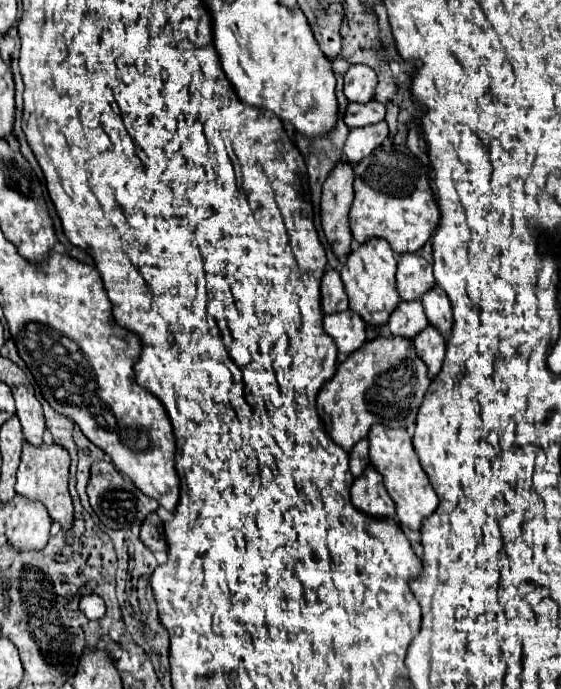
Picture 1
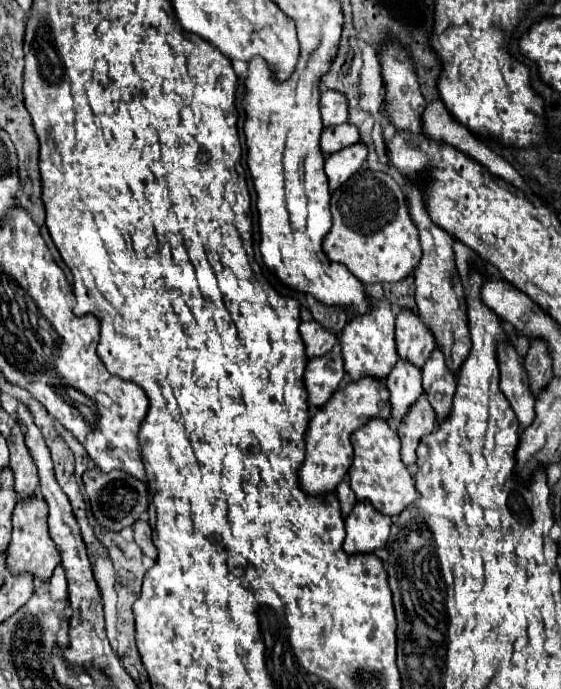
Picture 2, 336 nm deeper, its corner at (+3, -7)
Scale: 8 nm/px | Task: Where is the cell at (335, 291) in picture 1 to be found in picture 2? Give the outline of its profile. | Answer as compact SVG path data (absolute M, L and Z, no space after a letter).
M302 321L300 323L300 335L302 335L304 343L306 343L308 357L326 355L338 341L336 335L332 335L330 331L324 331L324 327L320 327L314 321Z

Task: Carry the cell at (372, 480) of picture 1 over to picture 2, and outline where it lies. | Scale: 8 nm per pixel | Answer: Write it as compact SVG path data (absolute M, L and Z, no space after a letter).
M356 503L352 513L346 517L346 539L344 551L350 555L372 553L384 547L390 533L390 517L380 515L370 503Z

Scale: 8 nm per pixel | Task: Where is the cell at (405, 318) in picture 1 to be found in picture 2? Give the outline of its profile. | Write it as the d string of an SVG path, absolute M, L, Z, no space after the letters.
M398 359L398 363L392 367L390 375L386 377L386 385L390 389L390 403L394 409L392 417L390 417L392 427L400 425L408 407L424 391L420 375L422 375L420 367L412 367L412 363L404 363L404 359Z

